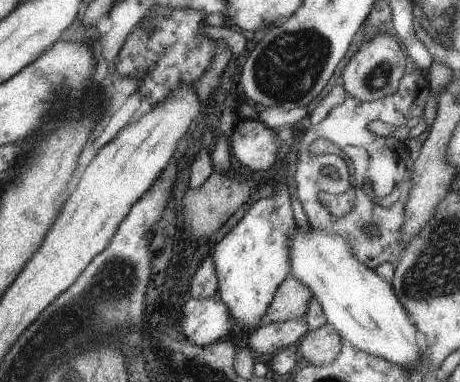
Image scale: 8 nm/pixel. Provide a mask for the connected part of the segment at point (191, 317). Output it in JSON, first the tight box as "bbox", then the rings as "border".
{"bbox":[175,297,235,346],"border":[[[191,297],[189,302],[181,306],[181,317],[175,329],[179,329],[190,343],[202,346],[217,342],[231,330],[231,324],[235,323],[234,318],[230,315],[229,309],[224,302],[217,298],[210,299],[194,299]]]}

